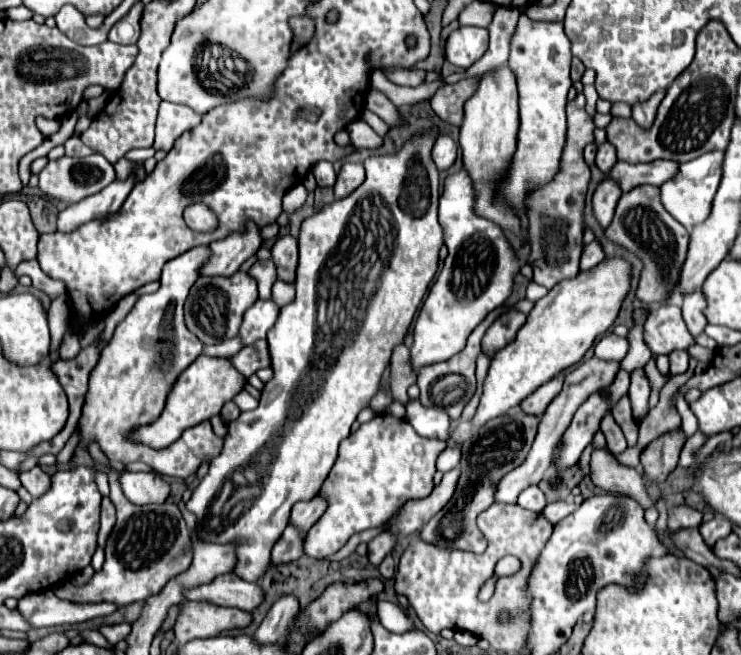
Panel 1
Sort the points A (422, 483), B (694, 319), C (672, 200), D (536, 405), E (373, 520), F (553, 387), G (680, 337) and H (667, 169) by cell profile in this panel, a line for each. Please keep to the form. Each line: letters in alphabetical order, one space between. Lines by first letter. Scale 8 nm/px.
A E
B
C
D F
G
H

